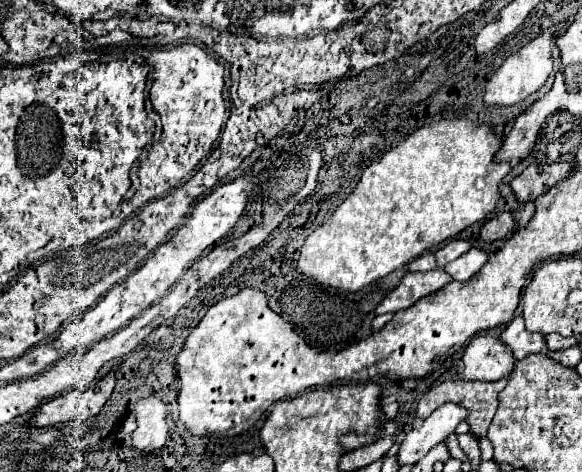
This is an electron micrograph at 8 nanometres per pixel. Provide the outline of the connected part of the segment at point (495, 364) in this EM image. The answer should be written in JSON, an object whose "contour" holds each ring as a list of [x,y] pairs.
{"contour":[[[492,335],[474,337],[464,351],[464,379],[498,381],[508,377],[514,369],[512,351]]]}

